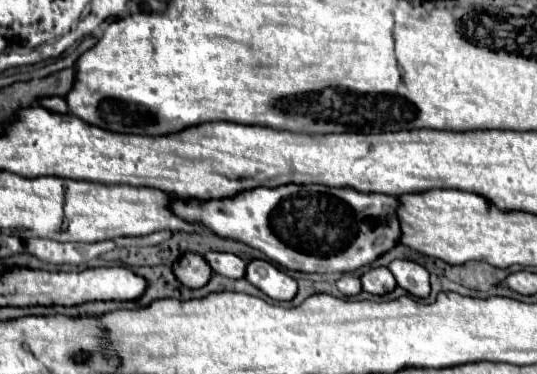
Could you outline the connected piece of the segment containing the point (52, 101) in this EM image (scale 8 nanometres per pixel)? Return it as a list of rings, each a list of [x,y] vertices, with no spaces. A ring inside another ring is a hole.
[[[46,97],[46,99],[40,101],[40,105],[44,105],[50,111],[56,111],[56,113],[66,113],[68,111],[68,103],[66,103],[64,97]]]

